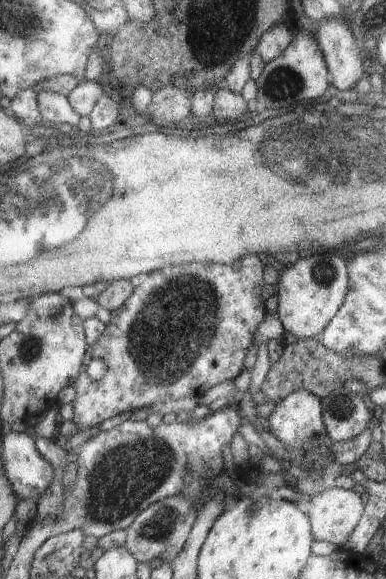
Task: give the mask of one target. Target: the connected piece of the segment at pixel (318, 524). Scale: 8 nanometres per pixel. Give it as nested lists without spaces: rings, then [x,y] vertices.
[[[326,488],[324,492],[310,496],[308,516],[314,530],[314,540],[332,542],[342,548],[354,526],[362,516],[364,504],[354,490]]]

